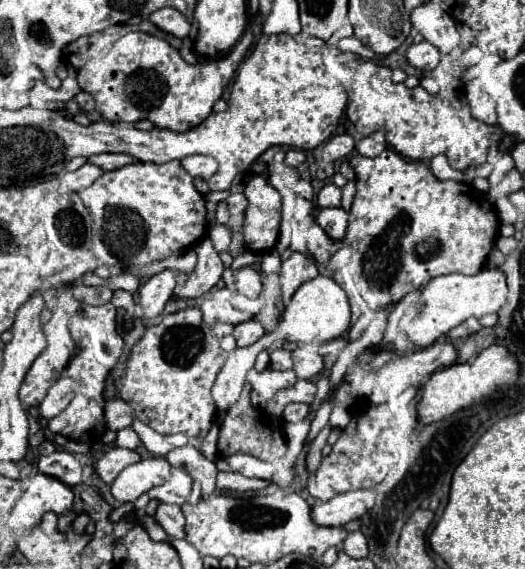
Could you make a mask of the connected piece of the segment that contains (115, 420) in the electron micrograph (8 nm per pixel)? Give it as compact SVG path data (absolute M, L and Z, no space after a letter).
M111 399L105 403L105 421L107 427L113 431L119 431L123 427L129 427L133 421L133 409L123 399Z

